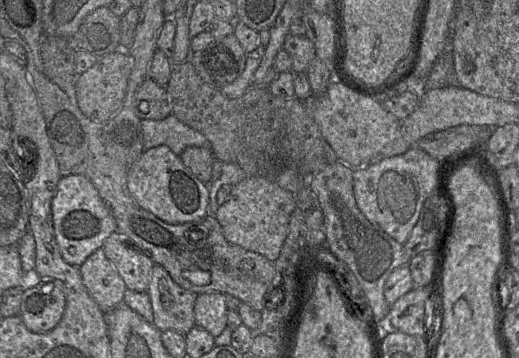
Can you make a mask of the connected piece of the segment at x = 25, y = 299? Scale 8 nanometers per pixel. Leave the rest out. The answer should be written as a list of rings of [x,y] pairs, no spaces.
[[[42,279],[35,287],[23,291],[20,317],[32,332],[53,330],[62,319],[66,296],[53,279]]]

